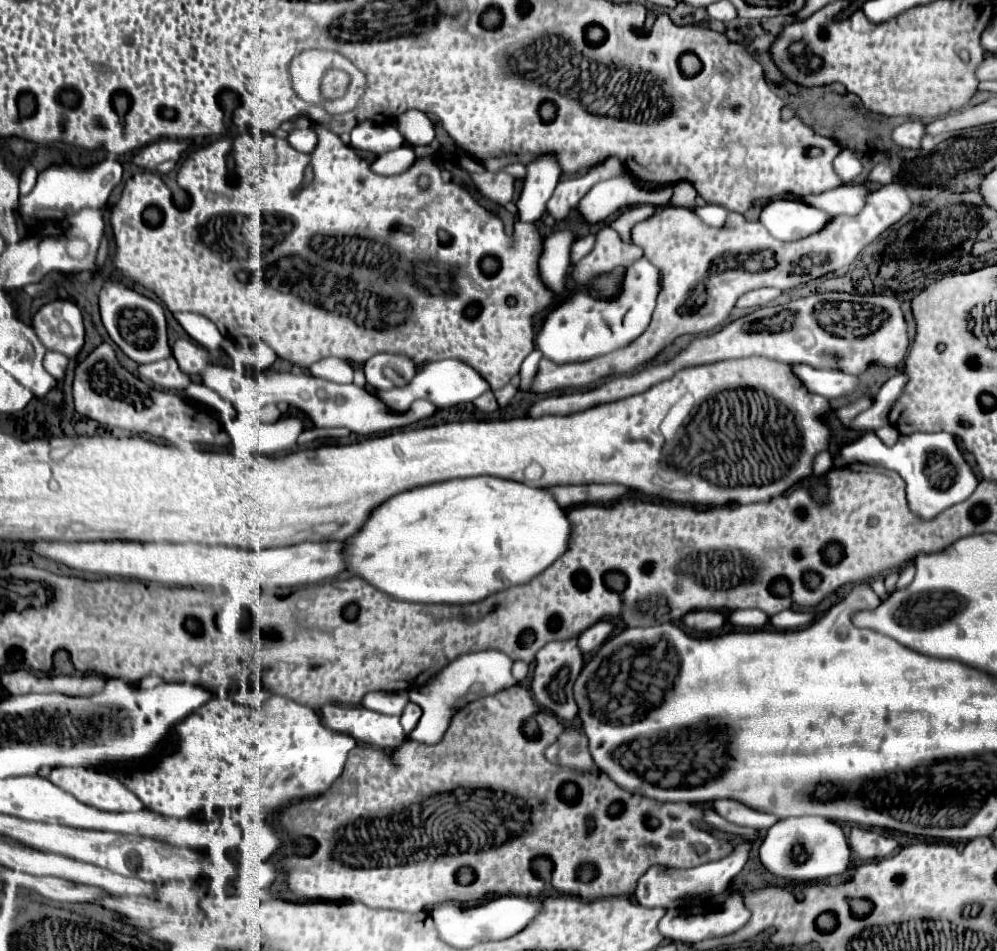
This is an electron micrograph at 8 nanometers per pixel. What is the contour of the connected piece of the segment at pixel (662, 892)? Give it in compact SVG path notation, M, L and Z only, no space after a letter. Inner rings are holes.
M741 843L741 845L737 845L737 849L735 849L729 857L723 857L723 859L719 859L719 861L711 861L711 863L693 867L693 869L651 867L651 869L639 879L639 885L637 885L637 891L635 891L635 899L639 901L639 905L645 905L645 907L671 909L671 907L683 905L685 899L707 899L709 895L723 893L723 891L729 887L731 879L733 879L735 875L739 875L739 871L741 871L743 865L747 863L749 849L751 849L749 843Z

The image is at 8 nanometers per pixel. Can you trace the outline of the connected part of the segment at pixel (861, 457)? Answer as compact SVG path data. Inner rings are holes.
M869 431L857 441L845 445L841 449L841 457L847 463L865 463L865 465L875 463L879 467L897 471L907 483L907 501L911 511L915 511L923 519L931 519L937 513L945 511L947 507L965 501L979 485L979 479L965 461L961 449L957 447L955 437L945 431L899 435L899 441L893 447L887 447L873 431Z

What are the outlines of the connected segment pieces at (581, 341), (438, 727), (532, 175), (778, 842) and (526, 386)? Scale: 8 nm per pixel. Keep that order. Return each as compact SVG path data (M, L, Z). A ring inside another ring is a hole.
M641 257L627 269L619 297L595 301L587 293L575 293L553 309L537 333L537 347L543 357L557 365L589 361L617 351L635 341L649 327L659 289L659 269Z
M479 651L479 653L465 653L451 661L447 667L441 669L434 678L419 687L409 691L409 701L417 703L423 709L423 715L417 727L411 731L411 739L419 743L437 743L443 739L445 731L451 725L453 715L463 709L469 701L493 695L505 687L515 685L517 681L511 675L513 661L501 651Z
M555 155L537 157L531 165L527 165L527 177L523 183L521 197L517 201L519 219L535 223L543 217L547 209L547 201L553 195L557 181L561 177L559 165L555 163Z
M787 817L779 819L765 835L761 847L759 847L759 859L763 867L783 879L797 881L797 883L815 883L821 879L827 879L831 875L841 875L849 869L851 861L851 849L843 835L843 829L823 817ZM795 845L801 845L807 853L807 861L801 865L795 865L791 859L791 849Z
M535 349L533 353L527 355L527 359L523 361L521 365L521 371L519 371L519 377L521 377L521 383L519 383L519 389L521 391L529 391L531 389L531 383L537 375L537 367L539 367L539 361L541 361L541 353Z

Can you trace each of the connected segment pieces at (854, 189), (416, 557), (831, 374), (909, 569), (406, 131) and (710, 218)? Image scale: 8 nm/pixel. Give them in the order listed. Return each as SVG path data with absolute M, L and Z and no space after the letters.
M849 183L839 189L831 189L819 197L805 197L809 205L819 205L819 209L827 209L831 215L855 215L863 209L871 189L865 183Z
M499 477L451 479L451 481L435 483L435 485L429 485L429 487L411 489L407 493L399 493L399 495L391 497L391 501L385 501L383 505L379 505L379 509L369 517L367 525L363 525L363 529L353 539L347 539L347 545L349 545L347 563L349 563L349 571L353 575L363 577L367 583L377 587L379 591L383 591L383 593L387 593L395 599L401 599L401 601L413 601L413 603L473 603L473 601L481 601L481 599L485 599L485 597L489 597L497 591L509 589L513 585L523 585L523 583L529 583L531 579L535 579L539 573L543 573L555 559L559 559L567 551L569 537L571 537L571 521L567 519L567 513L555 501L555 497L551 495L549 489L535 489L535 487L523 485L519 481L499 479Z
M793 365L793 371L811 393L817 393L817 395L823 395L829 399L849 397L859 387L857 375L847 375L847 373L841 373L835 369L819 371L809 365Z
M909 563L907 567L903 567L903 569L901 569L899 581L897 581L897 589L905 589L905 587L913 581L913 577L915 577L915 565L913 565L913 563Z
M417 109L405 111L403 115L397 117L399 119L399 133L403 135L403 139L411 145L429 145L435 139L435 131L433 131L433 123L429 121L429 117Z
M717 205L697 207L695 211L697 211L697 215L699 215L701 219L705 219L707 223L711 223L711 225L715 225L715 227L723 227L723 225L725 225L727 211L725 211L725 209L721 209L721 207L717 207Z

